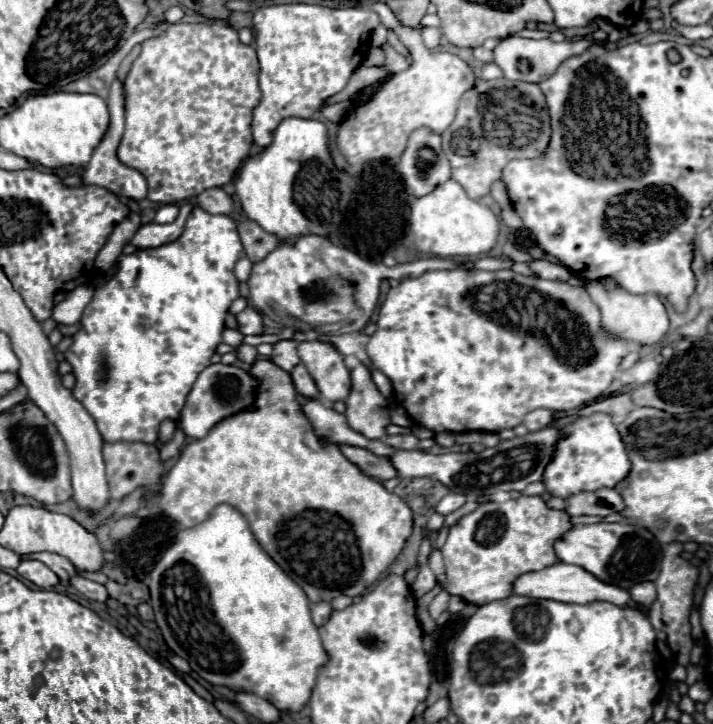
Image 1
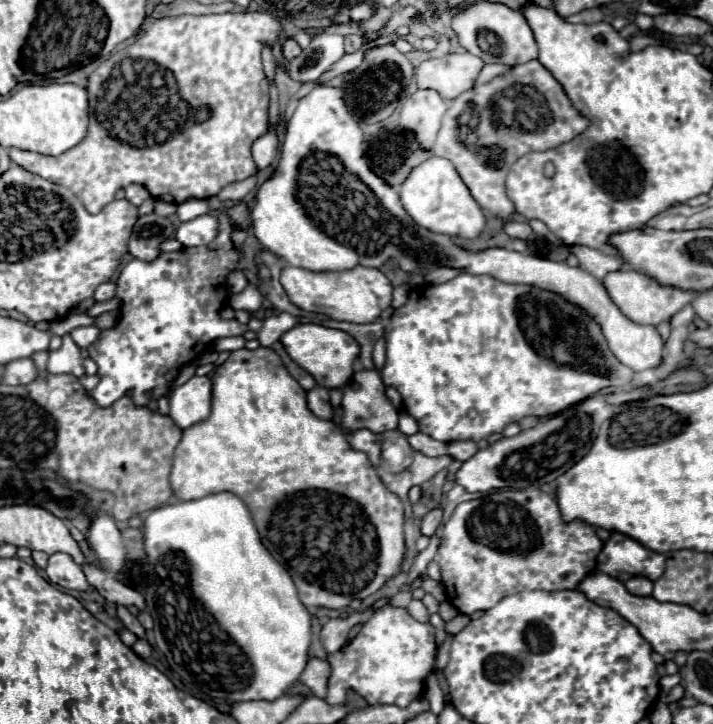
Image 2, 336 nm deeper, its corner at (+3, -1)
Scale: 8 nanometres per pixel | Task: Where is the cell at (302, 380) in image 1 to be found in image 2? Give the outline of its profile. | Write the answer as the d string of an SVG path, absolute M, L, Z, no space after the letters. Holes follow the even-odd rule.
M315 386L313 390L307 392L307 404L309 404L309 410L321 418L321 420L331 420L333 418L333 408L329 404L329 390L327 388L321 388L321 386Z

